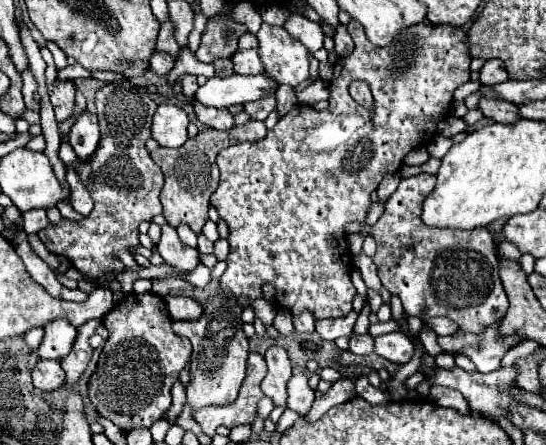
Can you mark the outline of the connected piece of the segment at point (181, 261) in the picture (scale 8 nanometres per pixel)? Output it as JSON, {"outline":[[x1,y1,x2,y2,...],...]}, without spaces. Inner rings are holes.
{"outline":[[162,225,162,237,160,237,156,249,162,255,162,259,166,263,170,263,172,267,176,267,180,273,188,273,200,263,198,251,192,247,186,247,178,239,178,233,172,225]]}

